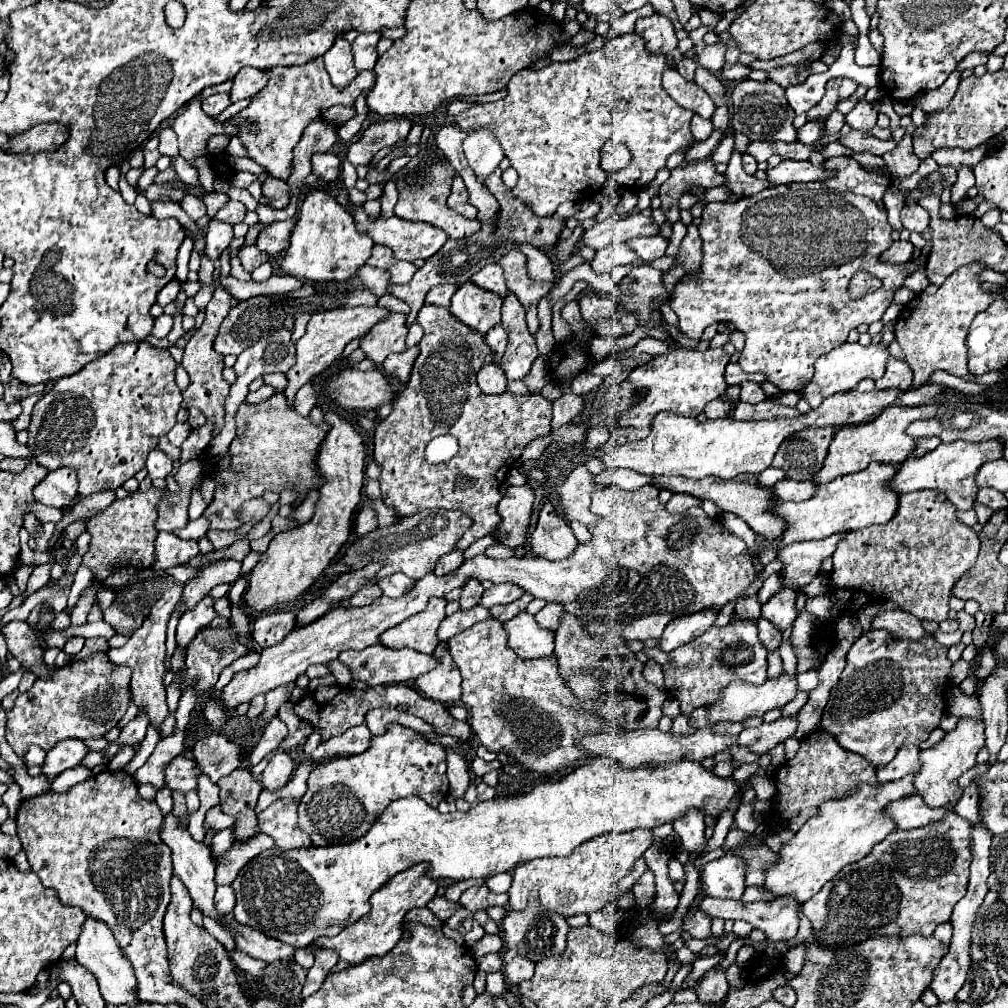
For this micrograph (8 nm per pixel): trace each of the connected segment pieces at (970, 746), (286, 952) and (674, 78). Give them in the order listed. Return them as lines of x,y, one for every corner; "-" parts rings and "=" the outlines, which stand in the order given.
959,718
957,728
947,732
943,742
929,748
921,750
921,772
913,780
913,786
919,796
923,796
925,804
931,808
941,808
947,804
957,804
957,800
963,796
963,788
959,786
961,774
965,774
969,768
975,766
977,752
985,744
985,734
983,734
983,722
973,720
973,718
=
225,914
221,920
221,926
233,936
235,948
243,950
247,956
263,960
263,962
273,962
273,960
293,960
295,948
289,944
283,944
275,938
265,936
261,930
255,930
251,926
239,924
233,914
=
669,68
663,74
663,88
679,106
693,110
701,118
713,116
713,112
715,112
713,98
709,98
707,92
701,86
697,86
695,82
685,80
675,68

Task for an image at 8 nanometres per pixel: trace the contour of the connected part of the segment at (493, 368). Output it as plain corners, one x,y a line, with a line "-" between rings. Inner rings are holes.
487,364
477,372
477,384
485,394
501,394
505,392
505,374
501,366
497,364

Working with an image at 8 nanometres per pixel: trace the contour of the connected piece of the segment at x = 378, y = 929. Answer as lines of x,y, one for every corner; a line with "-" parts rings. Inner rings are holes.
417,864
417,866
409,868
409,870
399,872
397,876
393,876
383,888
379,888
371,896
371,912
369,914
365,914
357,922
345,926
333,938
321,936
309,948
311,950
329,948
339,956
339,960
345,960
351,966
363,962
369,956
385,956
401,938
401,922
403,922
407,910
411,910
415,906
425,906
437,892
435,880
427,880
427,876
423,876
423,868
427,868
427,864

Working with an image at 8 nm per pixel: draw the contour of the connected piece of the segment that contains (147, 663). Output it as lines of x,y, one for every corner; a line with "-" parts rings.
177,584
175,588
169,588
151,608
149,618
141,624
141,628
137,628
137,632
131,636
131,640
121,646
121,648
111,648
107,652
109,660
113,664
125,664
133,670
133,678
131,678
131,694
133,700
139,708
147,710
147,716
151,720
151,724
155,724
157,728
161,726
161,722
167,716
167,702
165,702
165,686
163,686
163,674
165,674
165,630
167,630
167,622
171,612
175,610
175,604
179,602
179,592
183,590
183,584

